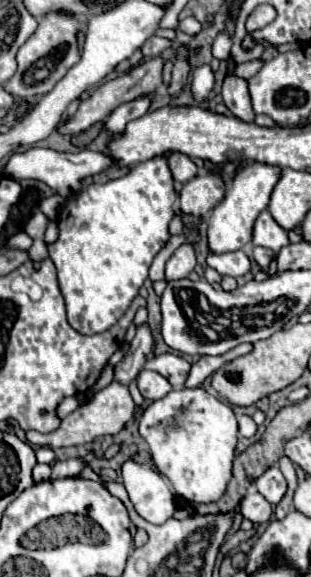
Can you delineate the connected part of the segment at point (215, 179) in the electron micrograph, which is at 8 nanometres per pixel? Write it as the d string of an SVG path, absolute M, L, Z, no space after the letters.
M196 175L192 181L184 183L180 191L180 211L182 215L206 217L222 197L224 181L218 175Z

